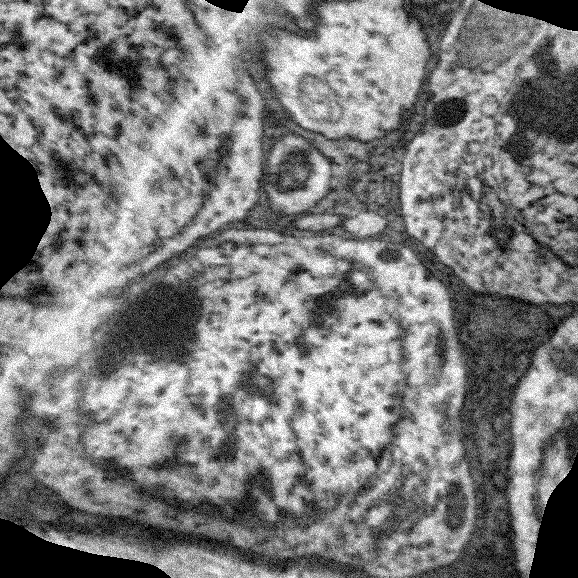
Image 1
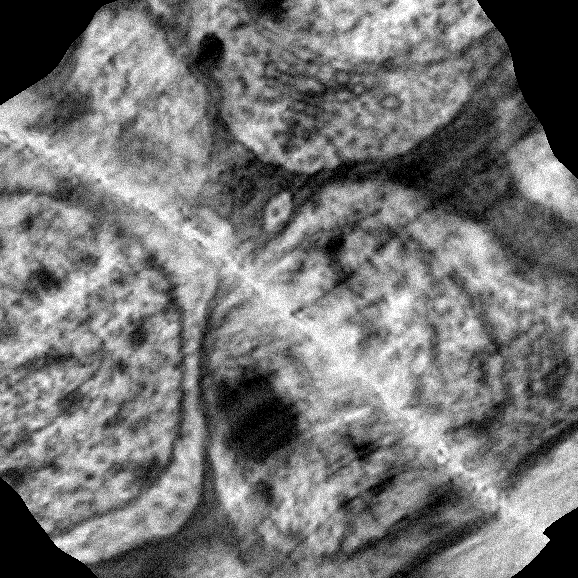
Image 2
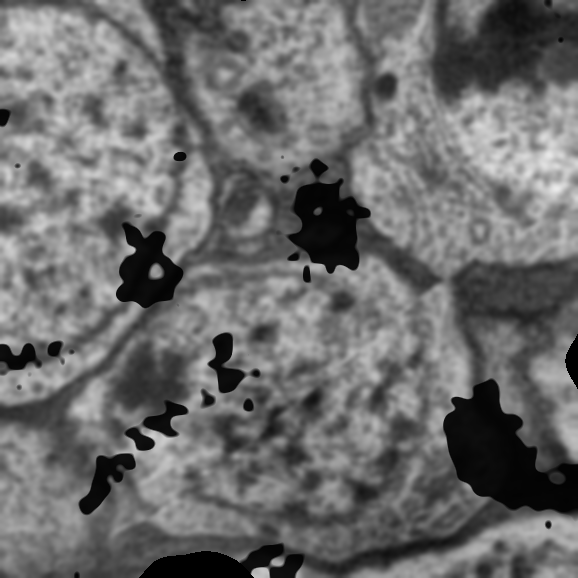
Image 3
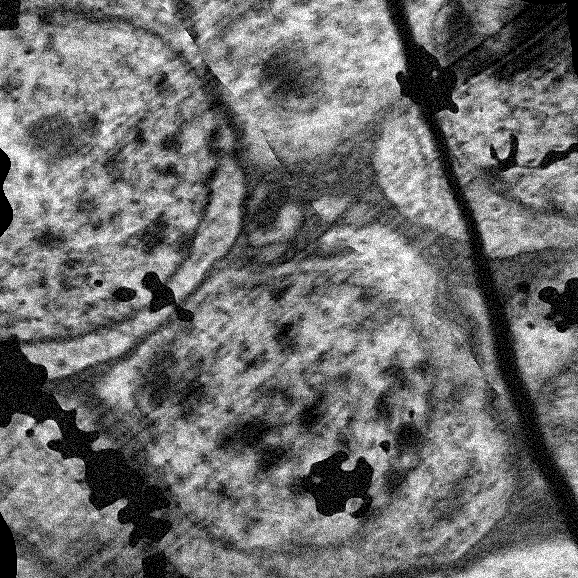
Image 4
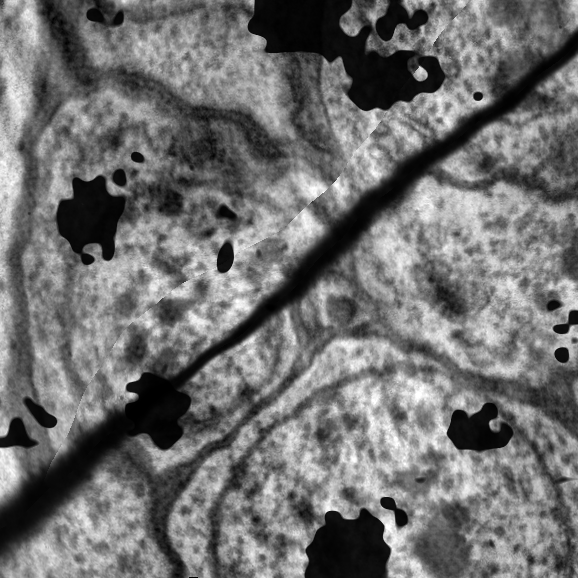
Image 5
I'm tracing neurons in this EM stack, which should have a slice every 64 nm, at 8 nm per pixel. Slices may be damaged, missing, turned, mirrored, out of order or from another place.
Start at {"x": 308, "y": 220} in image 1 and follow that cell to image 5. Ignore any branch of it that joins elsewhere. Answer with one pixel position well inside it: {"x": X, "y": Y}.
{"x": 307, "y": 317}

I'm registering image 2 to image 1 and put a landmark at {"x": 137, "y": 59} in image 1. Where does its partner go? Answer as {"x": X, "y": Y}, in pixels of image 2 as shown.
{"x": 39, "y": 264}

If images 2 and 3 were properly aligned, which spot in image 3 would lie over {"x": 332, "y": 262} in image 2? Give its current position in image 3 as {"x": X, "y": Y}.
{"x": 328, "y": 309}

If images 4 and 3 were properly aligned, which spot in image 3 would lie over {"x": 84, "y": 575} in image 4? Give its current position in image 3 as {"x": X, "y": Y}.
{"x": 66, "y": 568}

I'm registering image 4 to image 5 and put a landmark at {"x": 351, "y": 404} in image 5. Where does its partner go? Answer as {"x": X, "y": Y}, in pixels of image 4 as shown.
{"x": 177, "y": 219}

